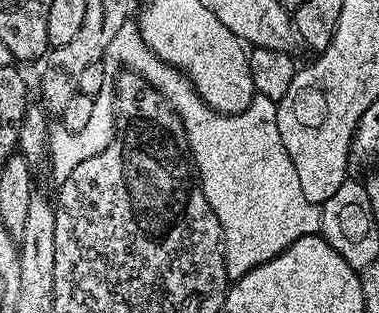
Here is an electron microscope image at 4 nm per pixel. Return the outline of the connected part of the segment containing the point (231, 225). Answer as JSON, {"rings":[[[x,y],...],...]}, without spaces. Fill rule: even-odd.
{"rings":[[[131,22],[117,30],[109,52],[124,64],[122,67],[126,71],[135,73],[151,87],[156,88],[179,116],[199,184],[203,187],[203,193],[213,214],[217,214],[217,222],[223,231],[223,261],[227,263],[228,277],[238,278],[249,274],[249,270],[277,258],[277,254],[293,246],[297,238],[313,236],[320,231],[320,205],[301,190],[297,170],[293,170],[293,162],[289,162],[289,154],[285,154],[285,142],[281,142],[281,130],[277,130],[277,110],[274,103],[252,102],[238,114],[214,112],[199,97],[191,81],[178,68],[174,68],[172,64],[153,54],[149,46],[145,46],[138,27]]]}

